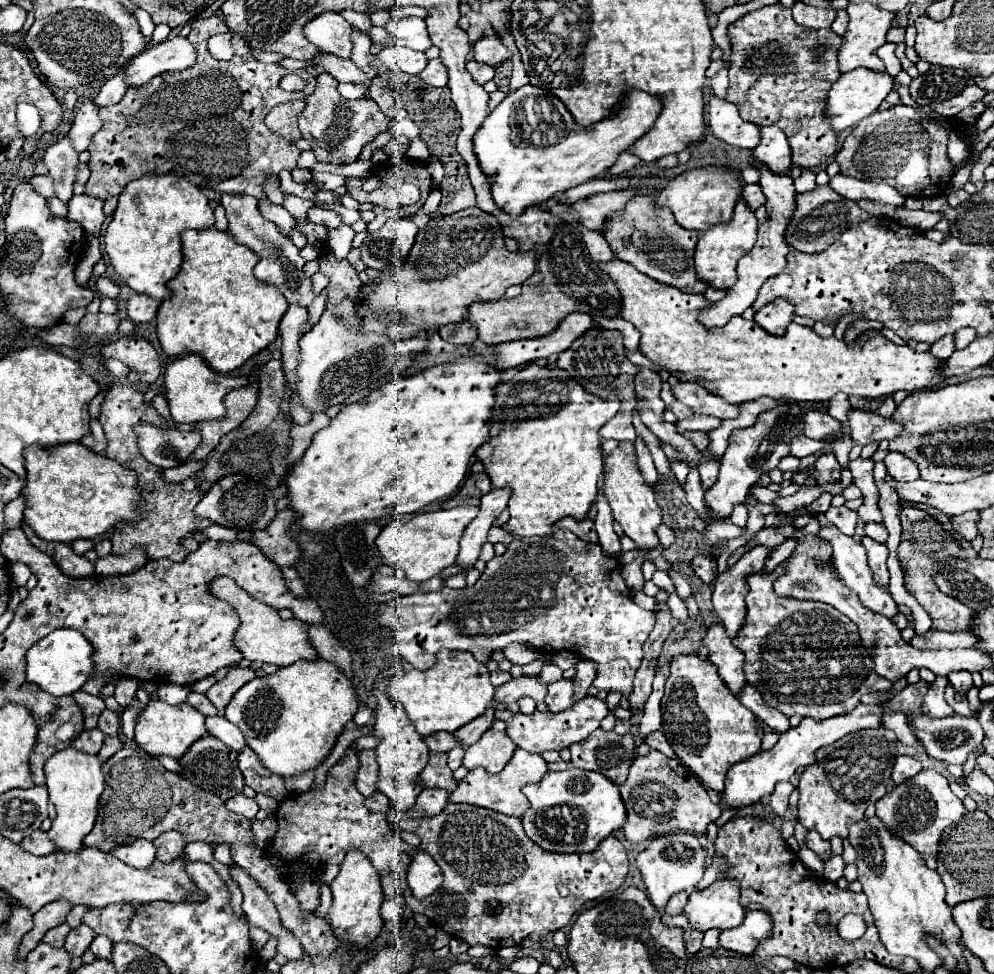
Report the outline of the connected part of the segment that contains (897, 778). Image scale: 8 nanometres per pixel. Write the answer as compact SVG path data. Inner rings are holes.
M898 757L894 763L894 769L892 769L892 781L904 783L906 779L914 777L920 769L922 769L922 765L914 757Z

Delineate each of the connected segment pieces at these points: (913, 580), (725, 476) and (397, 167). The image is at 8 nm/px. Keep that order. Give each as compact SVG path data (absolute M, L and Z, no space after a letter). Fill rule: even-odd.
M914 507L902 509L900 521L904 527L904 535L902 535L902 543L898 547L898 559L900 559L900 565L906 567L906 589L918 599L918 603L932 617L932 629L936 629L936 631L968 631L968 627L974 619L974 611L970 611L960 601L956 601L948 595L942 595L938 591L938 587L934 585L934 573L936 573L938 561L960 555L958 541L954 541L952 535L946 533L942 529L942 525L936 519L928 517L922 509L914 509Z
M796 403L780 405L774 411L766 411L758 417L754 427L734 431L730 435L730 445L720 461L718 481L704 495L708 517L712 521L728 519L734 507L746 501L748 489L760 479L760 475L778 467L780 459L784 455L790 455L790 439L800 433L802 433L802 409Z
M400 161L400 163L394 163L394 165L381 165L377 168L374 173L374 176L380 177L384 184L382 183L382 187L377 190L367 193L362 189L363 179L356 177L347 177L345 187L351 197L354 197L359 203L373 203L376 205L380 205L385 207L388 210L399 211L404 206L414 204L422 199L422 201L426 201L426 197L428 197L428 193L430 193L430 183L432 183L432 179L430 179L430 175L428 175L428 171L424 169L424 165L420 165L418 161Z

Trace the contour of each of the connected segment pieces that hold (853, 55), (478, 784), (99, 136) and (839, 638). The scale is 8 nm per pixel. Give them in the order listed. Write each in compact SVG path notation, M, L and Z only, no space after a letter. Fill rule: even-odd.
M870 3L848 5L846 11L848 11L848 17L850 17L850 23L848 23L848 29L842 37L844 39L842 47L838 51L838 69L840 69L840 73L848 73L848 71L854 71L858 67L884 73L884 63L876 55L876 51L878 51L878 47L882 47L886 43L886 31L896 21L894 13L882 11L882 9L878 9L876 5L870 5Z
M516 749L512 761L500 773L488 773L484 767L472 769L458 783L458 787L452 791L450 803L468 803L468 805L476 805L476 807L498 811L502 815L520 817L528 809L528 801L522 795L522 787L528 785L528 783L538 783L538 779L542 779L546 773L548 773L548 765L546 765L546 761L540 755L528 753L524 749Z
M212 15L208 19L196 19L188 35L188 41L198 51L194 67L188 67L186 71L172 71L166 75L158 75L150 79L150 83L144 83L142 87L128 89L118 105L100 109L98 115L102 119L102 129L92 137L92 143L88 147L88 153L90 153L88 165L92 169L92 175L86 183L86 195L98 197L104 201L104 215L112 215L122 189L130 181L140 179L144 175L160 175L160 173L178 175L188 179L200 189L212 189L218 193L246 193L256 199L262 199L266 197L262 191L262 185L268 173L278 175L282 169L292 171L296 167L300 151L290 141L284 141L280 135L270 131L264 125L264 117L272 107L280 103L306 99L314 91L316 79L308 75L304 69L290 71L280 67L278 63L256 61L250 53L250 47L242 43L238 35L232 37L234 57L230 61L214 59L208 53L206 43L212 35L227 31L228 27L220 15ZM290 73L298 73L306 81L306 87L302 91L294 91L294 93L282 91L280 79Z
M778 565L768 575L764 573L750 575L748 579L750 593L746 595L746 619L742 623L742 631L738 631L738 635L732 639L732 643L746 655L746 663L744 663L746 677L750 685L754 685L762 693L762 699L788 717L796 713L800 717L828 719L828 717L850 713L860 703L860 697L866 693L888 691L892 683L872 671L874 667L872 657L868 655L868 649L860 643L858 629L850 619L828 607L826 615L836 613L834 617L836 623L812 623L810 603L806 605L806 601L782 599L774 593L772 583L778 575L782 575L782 571L784 567Z

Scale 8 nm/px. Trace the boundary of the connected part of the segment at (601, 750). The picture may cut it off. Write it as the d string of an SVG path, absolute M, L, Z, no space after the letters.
M596 729L594 735L582 743L570 747L572 765L580 769L590 769L612 779L612 783L622 785L626 781L630 763L636 757L636 745L630 733L618 735L614 731Z

